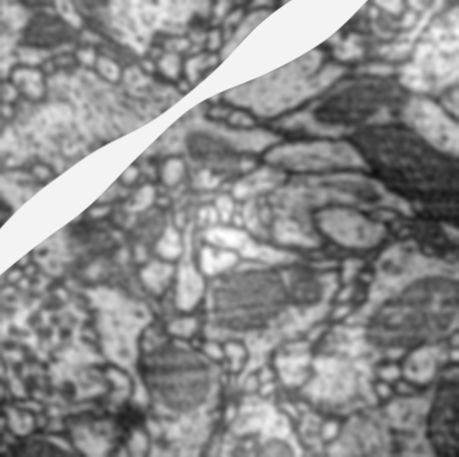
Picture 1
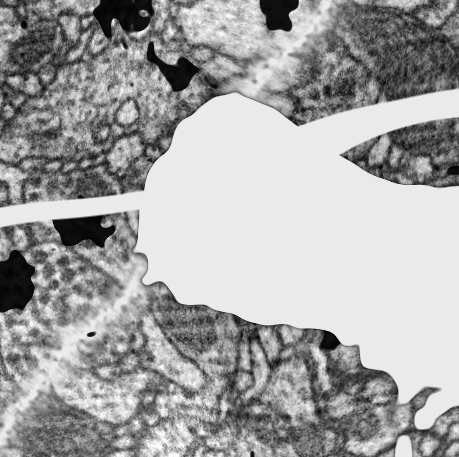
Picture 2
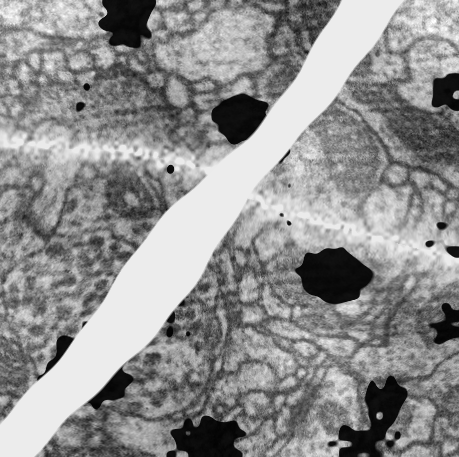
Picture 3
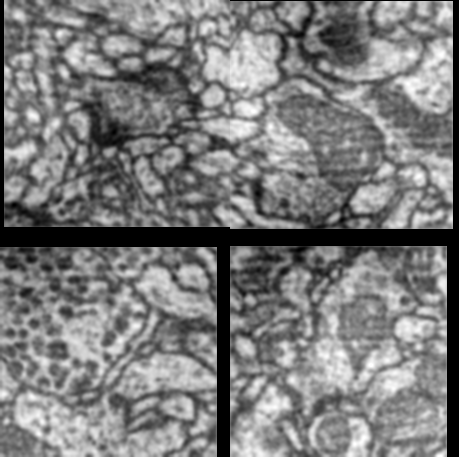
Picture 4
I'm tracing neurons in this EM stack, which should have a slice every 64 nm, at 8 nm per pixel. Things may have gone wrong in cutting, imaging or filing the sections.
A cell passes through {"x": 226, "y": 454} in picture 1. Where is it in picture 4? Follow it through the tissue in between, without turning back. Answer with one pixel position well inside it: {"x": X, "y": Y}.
{"x": 250, "y": 450}

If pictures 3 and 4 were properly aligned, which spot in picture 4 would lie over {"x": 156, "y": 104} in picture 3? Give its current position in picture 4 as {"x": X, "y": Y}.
{"x": 190, "y": 99}

